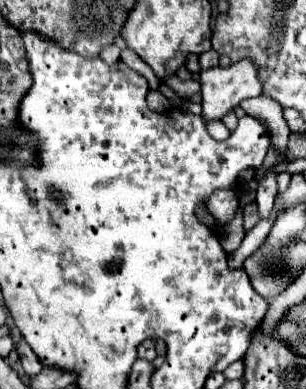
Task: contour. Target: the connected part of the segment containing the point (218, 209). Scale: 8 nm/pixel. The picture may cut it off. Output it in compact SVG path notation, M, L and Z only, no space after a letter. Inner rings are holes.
M217 190L213 192L211 200L207 202L207 208L215 220L219 220L221 226L227 226L239 208L239 200L233 190Z

